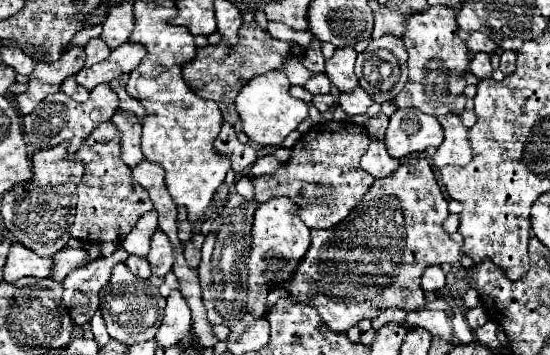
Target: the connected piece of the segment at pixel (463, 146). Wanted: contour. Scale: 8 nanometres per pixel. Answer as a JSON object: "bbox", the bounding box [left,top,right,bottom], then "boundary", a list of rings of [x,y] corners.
{"bbox":[431,112,471,168],"boundary":[[[449,112],[447,116],[439,116],[439,124],[443,126],[445,132],[445,140],[439,148],[435,148],[431,162],[437,168],[443,168],[447,164],[455,164],[455,166],[465,166],[471,162],[471,144],[467,140],[467,132],[469,128],[463,126],[461,122],[461,114]]]}

